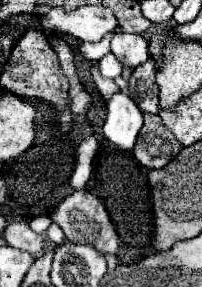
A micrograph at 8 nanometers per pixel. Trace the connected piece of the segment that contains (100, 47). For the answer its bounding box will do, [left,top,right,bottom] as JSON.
[80,34,112,60]

